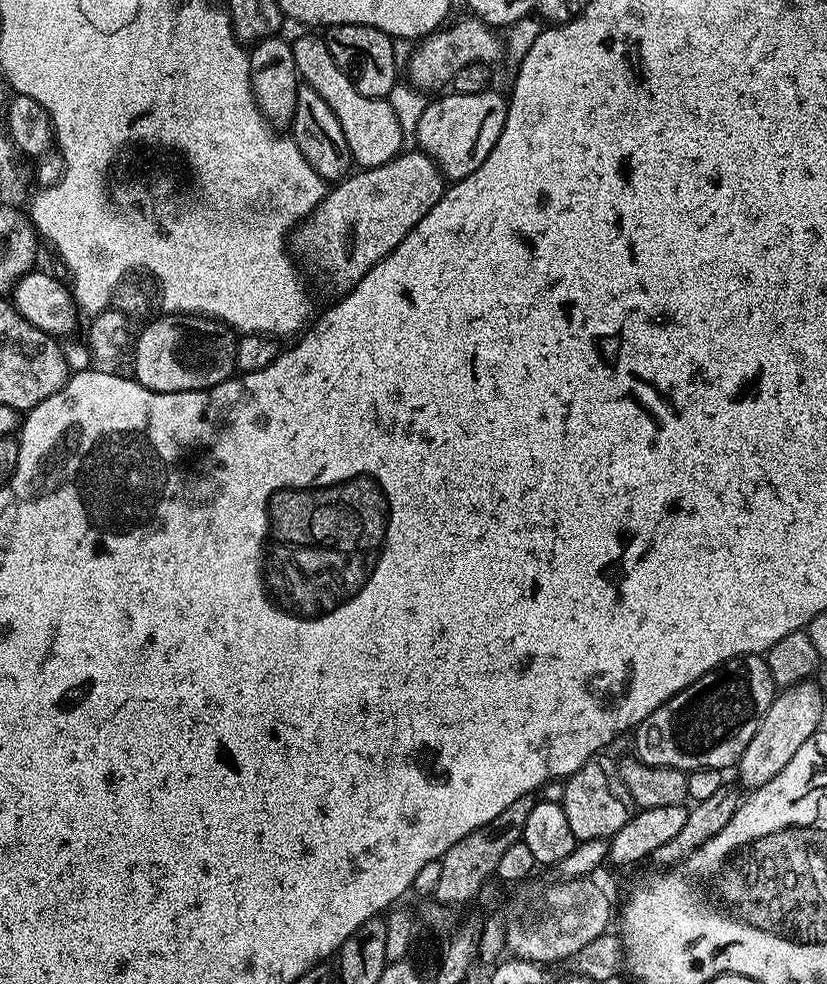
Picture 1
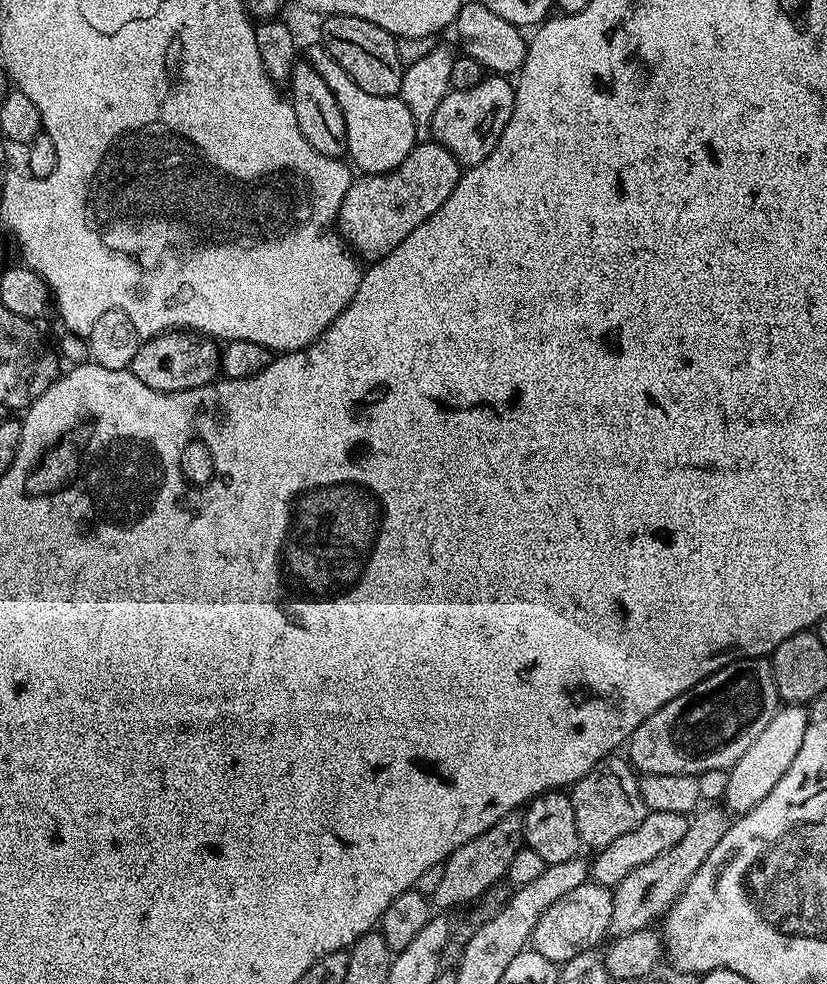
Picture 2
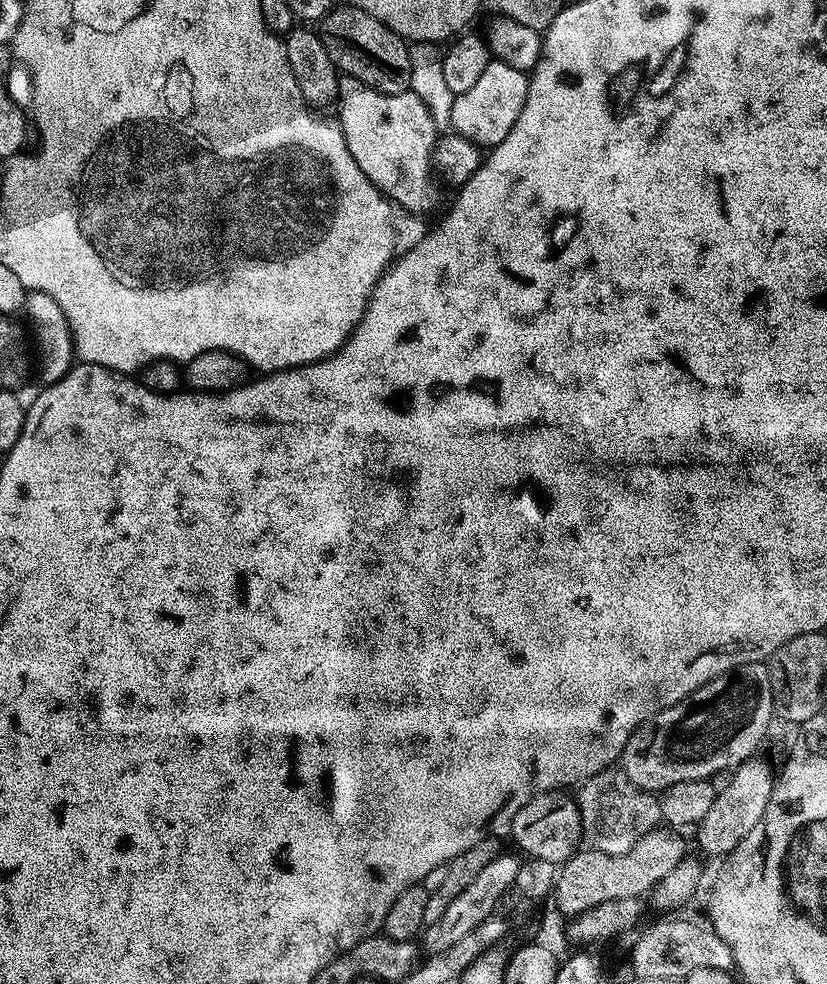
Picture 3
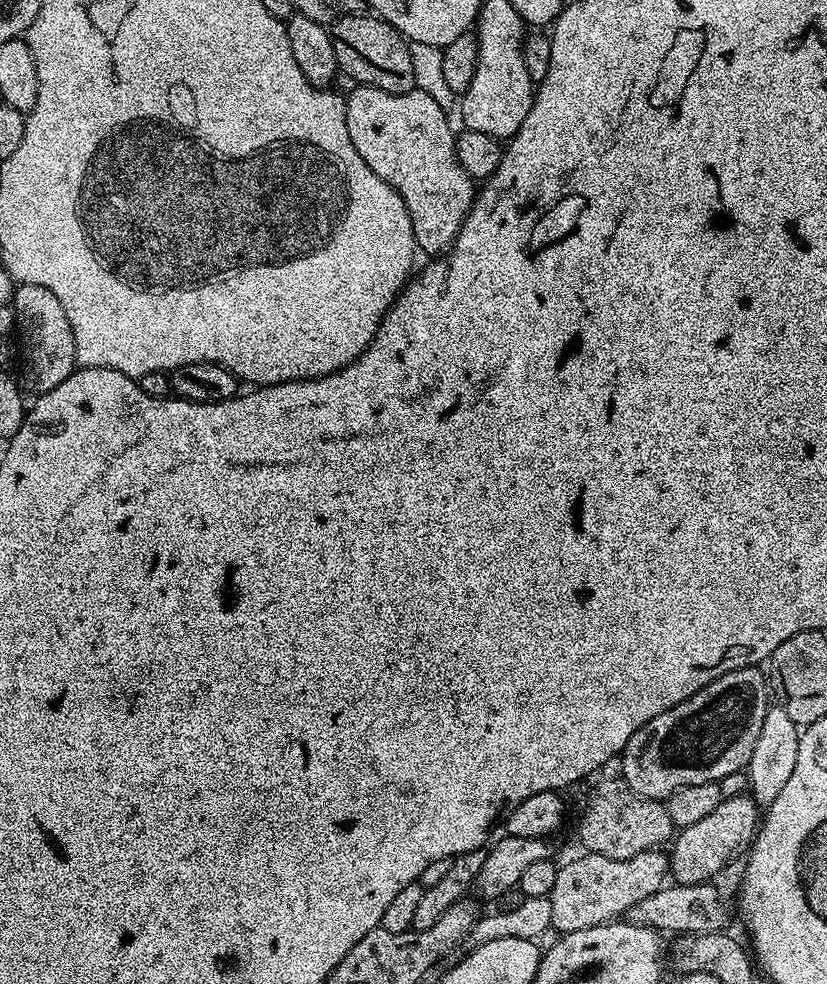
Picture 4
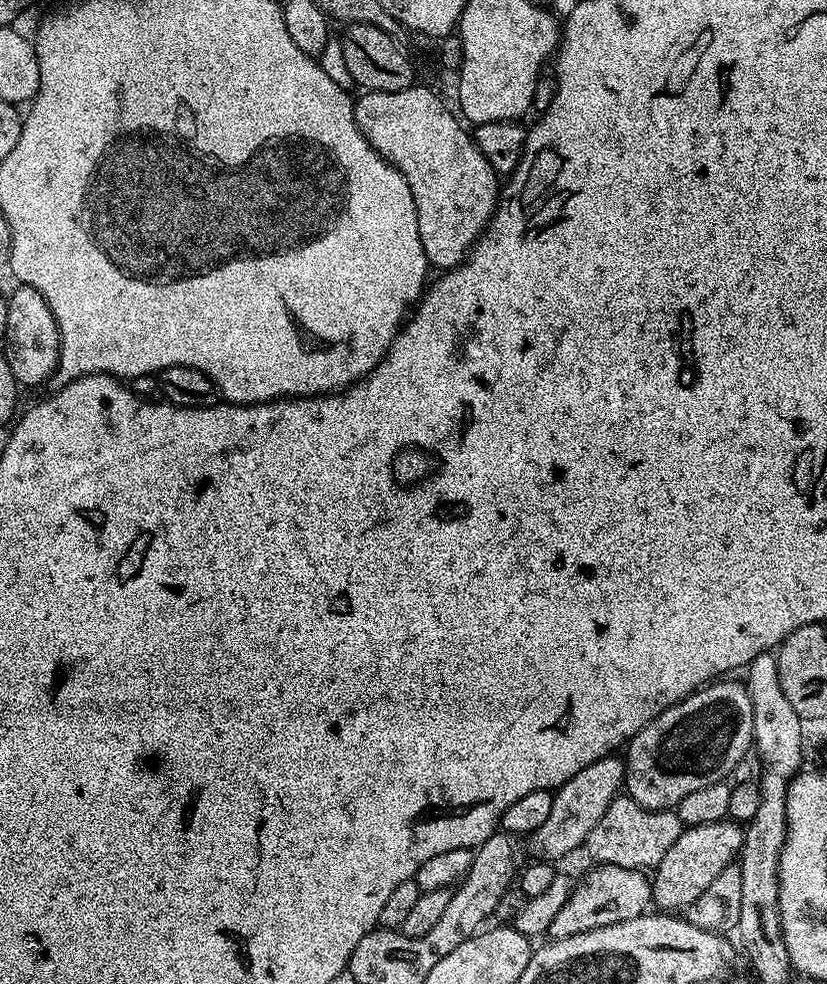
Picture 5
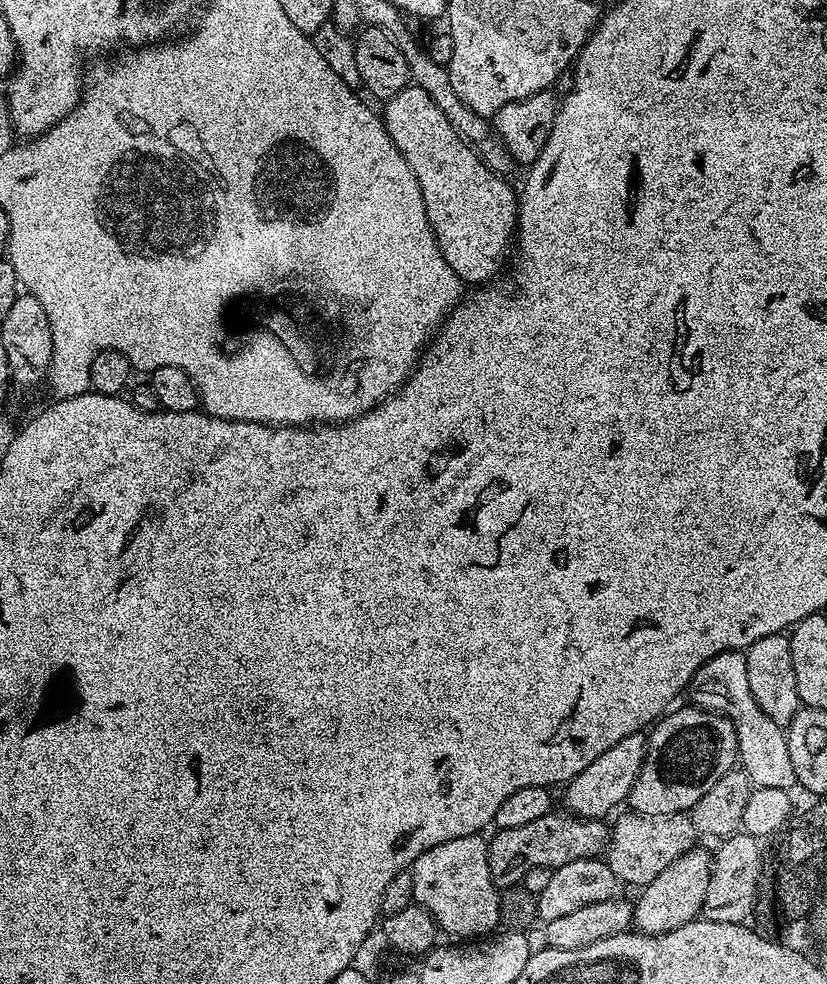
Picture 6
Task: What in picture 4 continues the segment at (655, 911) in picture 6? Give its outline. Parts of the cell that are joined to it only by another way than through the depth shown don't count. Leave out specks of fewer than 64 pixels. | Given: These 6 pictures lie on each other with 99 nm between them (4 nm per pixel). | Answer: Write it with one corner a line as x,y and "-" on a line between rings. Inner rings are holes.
751,795
721,799
708,817
675,833
670,844
671,879
676,884
703,884
716,878
712,876
718,875
731,860
739,861
751,848
761,819
761,809

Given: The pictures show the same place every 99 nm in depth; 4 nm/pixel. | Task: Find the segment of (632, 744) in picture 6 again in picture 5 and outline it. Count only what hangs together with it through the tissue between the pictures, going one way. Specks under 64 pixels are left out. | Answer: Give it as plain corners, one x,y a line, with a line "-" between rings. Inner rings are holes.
609,754
598,762
586,766
574,778
570,778
562,787
552,792
552,809
550,818
538,826
538,830
528,833
526,843
533,852
533,857
544,862
560,862
563,856
576,852
585,847
590,830
598,826
598,818
606,814
606,806
621,795
624,788
624,762
619,755

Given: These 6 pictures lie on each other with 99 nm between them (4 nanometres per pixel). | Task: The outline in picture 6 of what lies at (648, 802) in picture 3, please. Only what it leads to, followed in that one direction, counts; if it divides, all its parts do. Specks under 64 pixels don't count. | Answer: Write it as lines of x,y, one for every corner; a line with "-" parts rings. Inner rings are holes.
624,810
616,818
617,820
611,821
610,824
606,863
610,870
614,870
621,885
643,886
654,882
654,878
658,878
658,874
662,874
662,870
666,870
670,862
697,847
698,833
688,812
643,816
631,810

